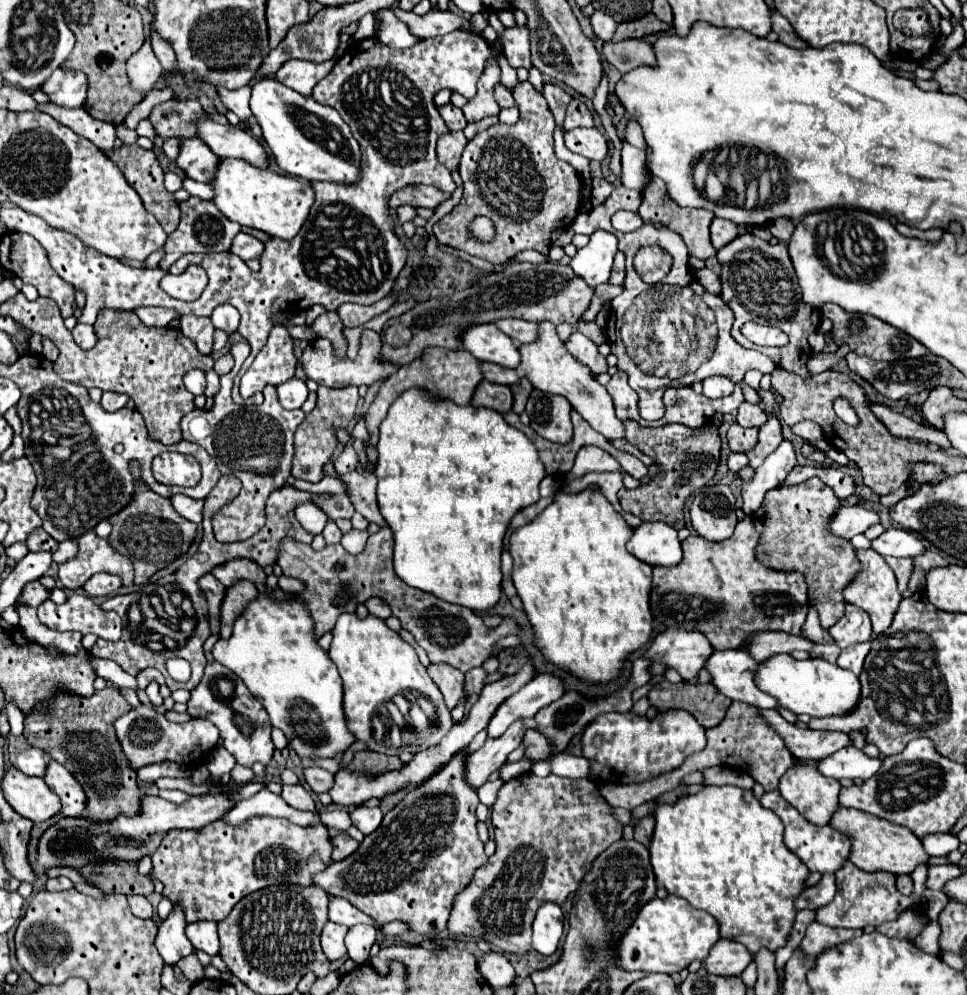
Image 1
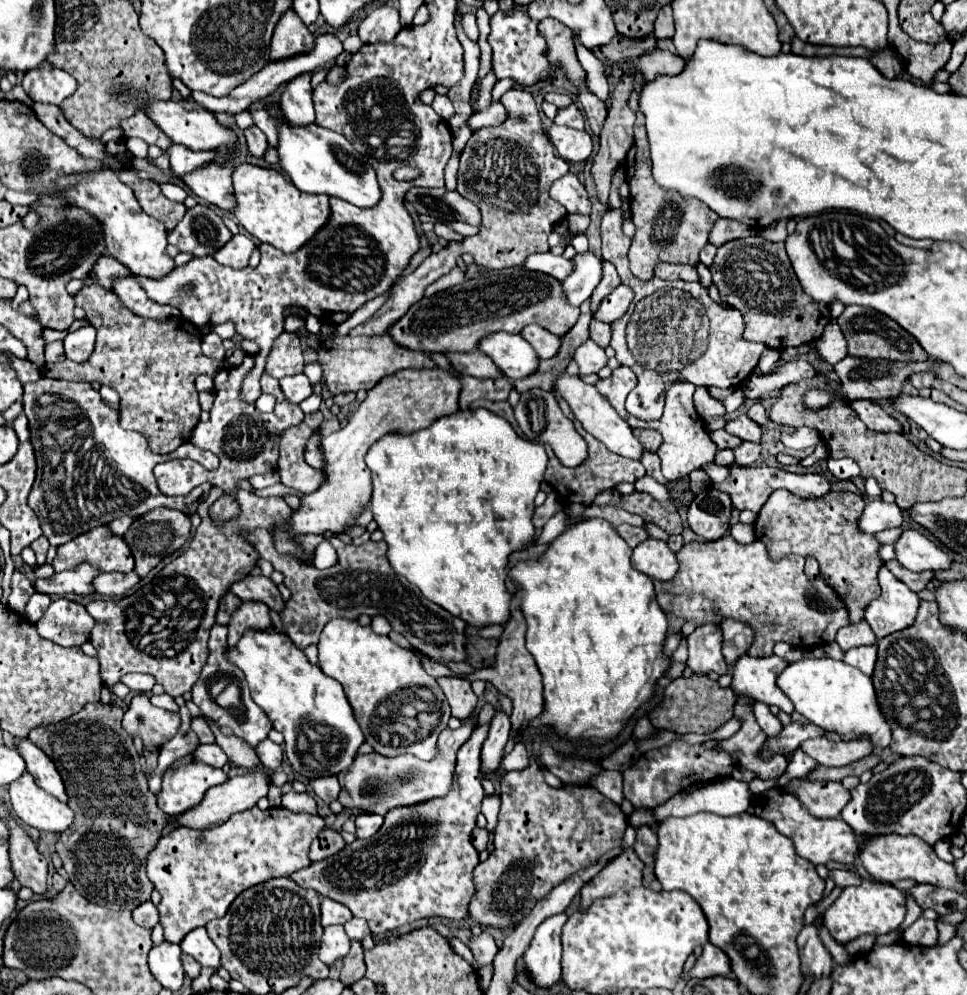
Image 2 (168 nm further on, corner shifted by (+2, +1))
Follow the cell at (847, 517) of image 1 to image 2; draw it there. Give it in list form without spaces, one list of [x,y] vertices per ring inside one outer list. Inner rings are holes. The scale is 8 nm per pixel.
[[[873,500],[865,504],[861,516],[859,516],[859,530],[867,534],[875,534],[885,528],[895,528],[901,526],[903,516],[901,508],[897,504],[887,504],[883,500]]]

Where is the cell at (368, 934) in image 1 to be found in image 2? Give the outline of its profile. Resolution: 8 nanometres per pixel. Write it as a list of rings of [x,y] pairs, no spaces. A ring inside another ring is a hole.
[[[351,918],[345,924],[345,932],[351,940],[357,940],[357,942],[361,942],[367,934],[371,934],[371,930],[367,926],[367,920],[363,920],[363,918]]]

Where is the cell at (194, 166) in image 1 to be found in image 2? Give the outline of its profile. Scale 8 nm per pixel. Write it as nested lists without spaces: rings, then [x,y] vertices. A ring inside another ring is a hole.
[[[209,162],[207,166],[201,166],[185,176],[181,176],[181,180],[201,200],[215,204],[225,212],[233,210],[231,168],[225,168],[219,162]]]

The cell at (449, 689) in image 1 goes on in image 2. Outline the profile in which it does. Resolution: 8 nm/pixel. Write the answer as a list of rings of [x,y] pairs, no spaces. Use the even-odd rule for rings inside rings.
[[[445,676],[445,678],[439,678],[437,684],[443,690],[443,694],[447,696],[451,714],[459,720],[469,718],[477,706],[477,696],[471,690],[471,682],[459,676]]]

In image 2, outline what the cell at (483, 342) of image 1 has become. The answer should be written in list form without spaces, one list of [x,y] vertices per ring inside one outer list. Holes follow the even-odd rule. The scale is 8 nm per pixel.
[[[493,332],[487,334],[479,346],[479,352],[487,354],[497,368],[511,380],[525,378],[537,370],[537,354],[519,334]]]

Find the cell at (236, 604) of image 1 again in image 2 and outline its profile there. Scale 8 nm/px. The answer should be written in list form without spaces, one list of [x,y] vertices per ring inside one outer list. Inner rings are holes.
[[[241,602],[239,608],[231,614],[231,622],[229,622],[229,634],[227,634],[227,642],[229,646],[237,644],[239,636],[247,630],[247,628],[255,628],[255,630],[263,630],[271,626],[271,618],[269,618],[269,608],[263,602]]]

